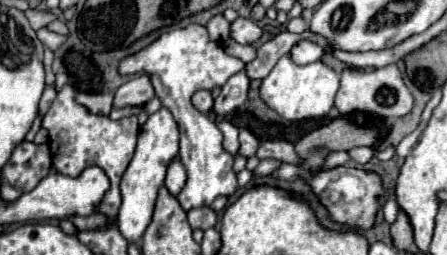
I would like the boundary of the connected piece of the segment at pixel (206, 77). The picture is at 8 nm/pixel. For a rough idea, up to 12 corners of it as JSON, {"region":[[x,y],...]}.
{"region":[[202,25],[162,33],[120,63],[144,71],[180,127],[184,211],[236,191],[234,157],[198,89],[244,63]]}

